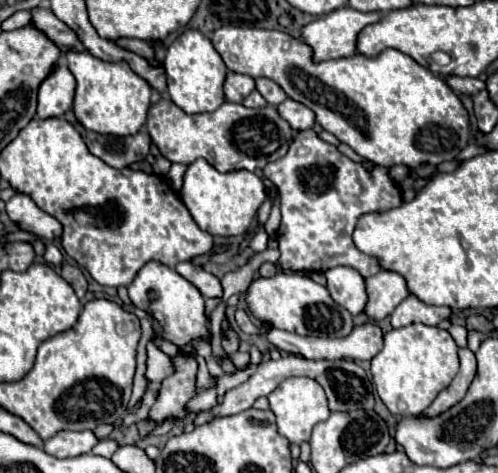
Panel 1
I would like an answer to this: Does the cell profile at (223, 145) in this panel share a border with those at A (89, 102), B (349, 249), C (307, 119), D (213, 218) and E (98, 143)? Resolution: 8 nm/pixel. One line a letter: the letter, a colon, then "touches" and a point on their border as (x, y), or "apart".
A: touches (147, 111)
B: touches (280, 156)
C: touches (283, 119)
D: touches (220, 170)
E: touches (148, 133)

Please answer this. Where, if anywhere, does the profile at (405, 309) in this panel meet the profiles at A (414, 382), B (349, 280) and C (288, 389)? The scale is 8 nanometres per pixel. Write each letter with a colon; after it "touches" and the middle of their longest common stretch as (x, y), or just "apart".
A: touches (416, 322)
B: apart
C: apart

